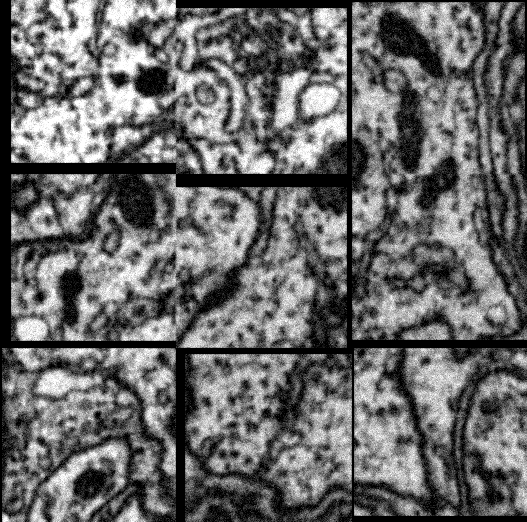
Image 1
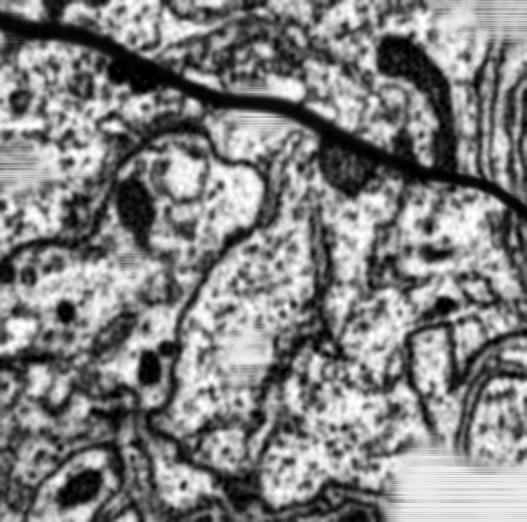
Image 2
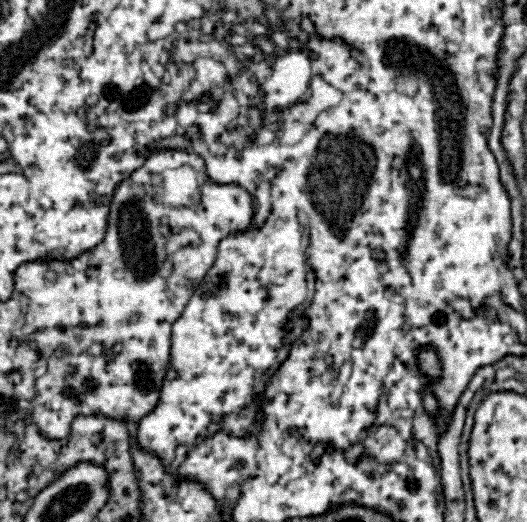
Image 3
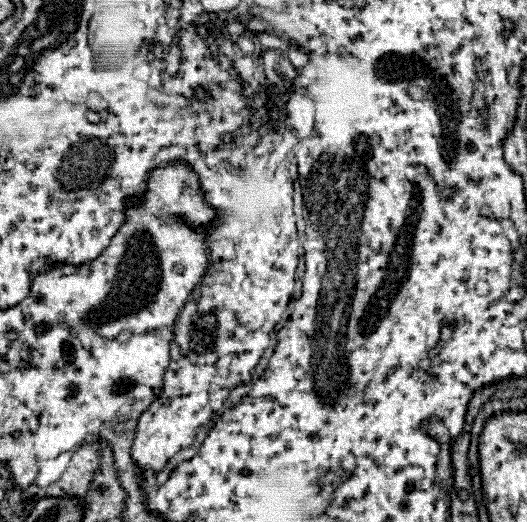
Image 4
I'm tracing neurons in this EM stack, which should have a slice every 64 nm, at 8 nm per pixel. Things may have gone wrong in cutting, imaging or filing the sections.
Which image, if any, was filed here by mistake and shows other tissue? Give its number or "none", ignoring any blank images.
none

